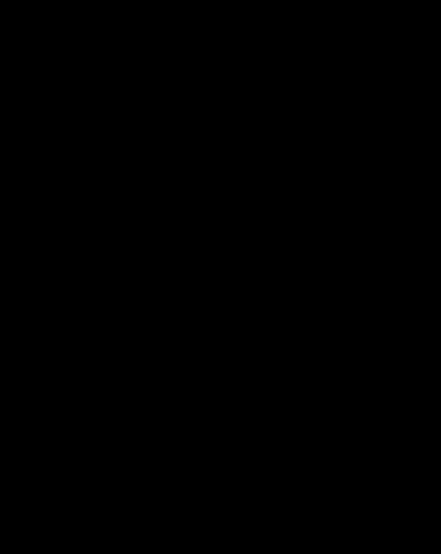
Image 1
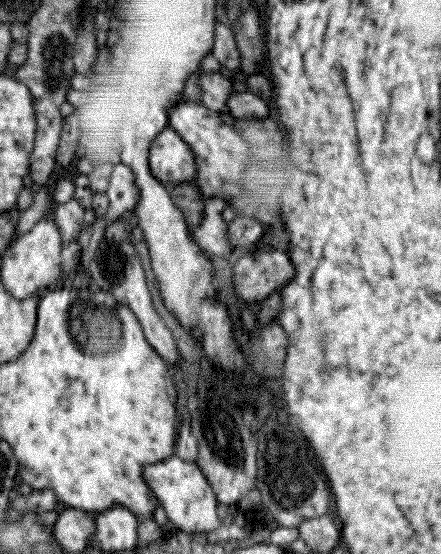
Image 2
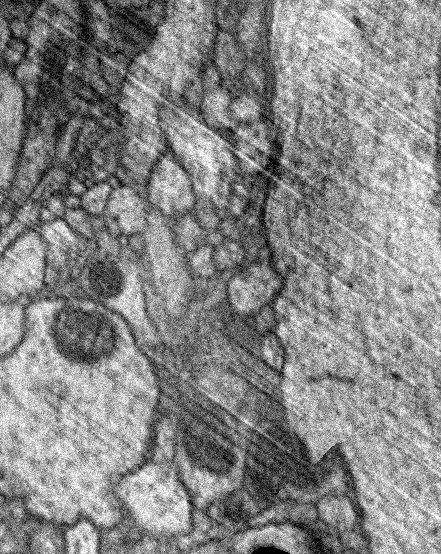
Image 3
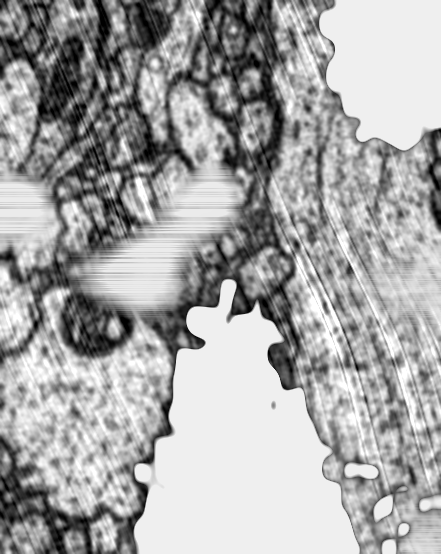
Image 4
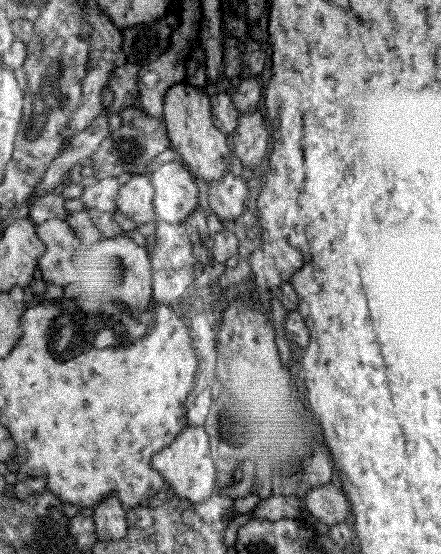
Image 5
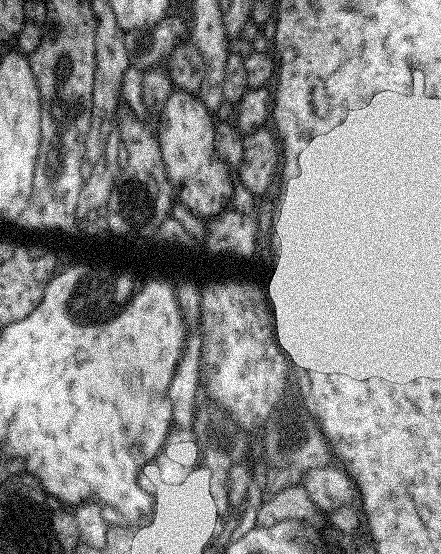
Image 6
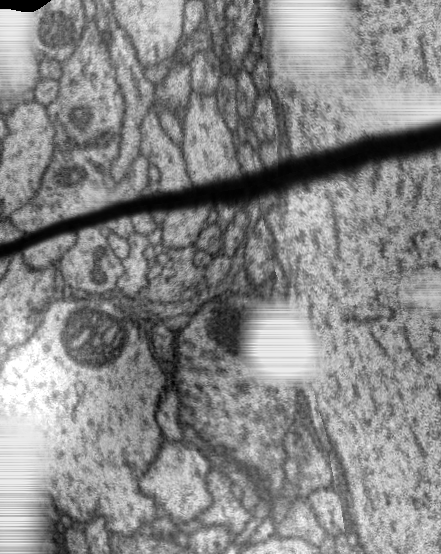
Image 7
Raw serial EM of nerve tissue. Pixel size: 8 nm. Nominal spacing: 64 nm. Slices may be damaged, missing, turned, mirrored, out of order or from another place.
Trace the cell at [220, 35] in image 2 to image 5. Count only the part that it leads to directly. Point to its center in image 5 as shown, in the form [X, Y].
[233, 53]

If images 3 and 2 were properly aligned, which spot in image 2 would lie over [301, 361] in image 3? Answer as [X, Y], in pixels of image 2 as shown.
[308, 352]

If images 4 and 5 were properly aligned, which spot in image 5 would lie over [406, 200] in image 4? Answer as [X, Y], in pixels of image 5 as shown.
[440, 200]

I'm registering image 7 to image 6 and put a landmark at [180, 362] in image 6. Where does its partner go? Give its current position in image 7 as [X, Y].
[162, 398]

